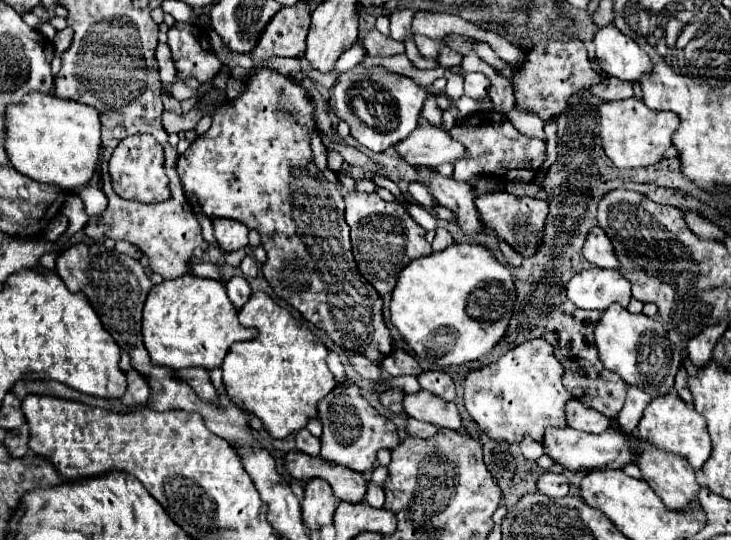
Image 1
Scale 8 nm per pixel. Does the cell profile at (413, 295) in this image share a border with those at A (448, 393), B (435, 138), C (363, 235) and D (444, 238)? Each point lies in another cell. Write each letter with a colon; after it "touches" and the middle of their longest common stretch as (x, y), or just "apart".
A: touches (439, 368)
B: apart
C: touches (407, 265)
D: touches (445, 249)

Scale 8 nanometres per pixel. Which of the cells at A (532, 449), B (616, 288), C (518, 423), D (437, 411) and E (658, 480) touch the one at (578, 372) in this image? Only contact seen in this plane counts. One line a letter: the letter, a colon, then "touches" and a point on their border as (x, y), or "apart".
A: apart
B: touches (581, 307)
C: touches (562, 365)
D: apart
E: apart

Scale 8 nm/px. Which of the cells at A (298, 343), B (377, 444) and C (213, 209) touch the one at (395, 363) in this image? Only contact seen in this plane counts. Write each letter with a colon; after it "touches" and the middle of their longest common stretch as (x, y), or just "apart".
A: apart
B: apart
C: touches (386, 354)

